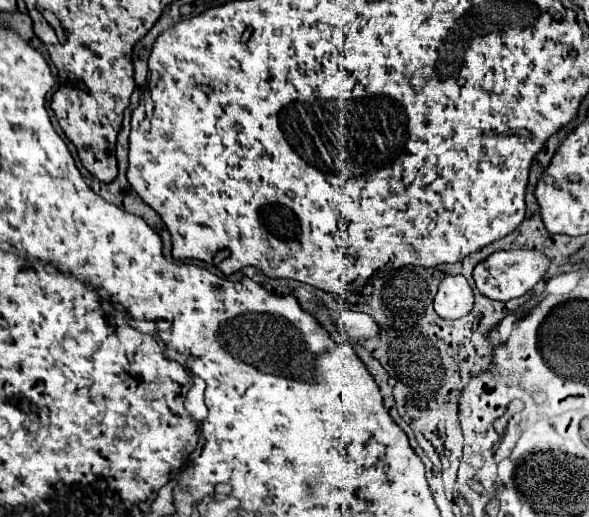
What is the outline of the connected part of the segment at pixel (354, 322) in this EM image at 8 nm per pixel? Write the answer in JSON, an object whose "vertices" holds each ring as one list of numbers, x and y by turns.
{"vertices":[[341,311,337,329,353,339,367,339,379,333,379,325,375,325,375,321,367,317,367,313,357,313,357,311]]}

